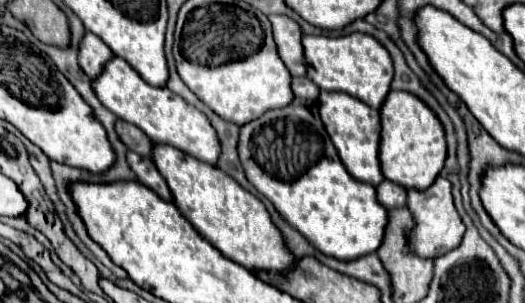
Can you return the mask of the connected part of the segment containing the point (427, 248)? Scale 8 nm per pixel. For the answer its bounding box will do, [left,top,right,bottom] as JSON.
[408,176,464,258]

